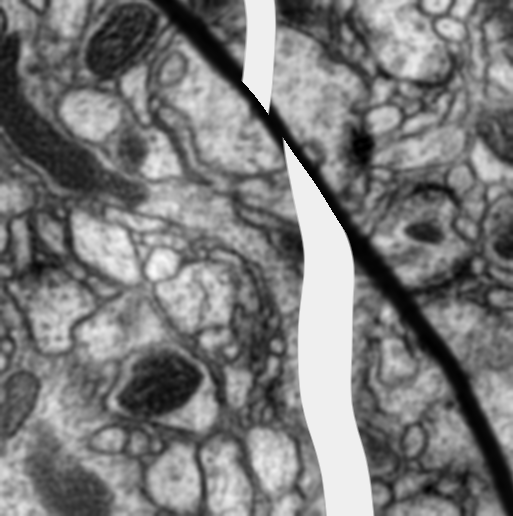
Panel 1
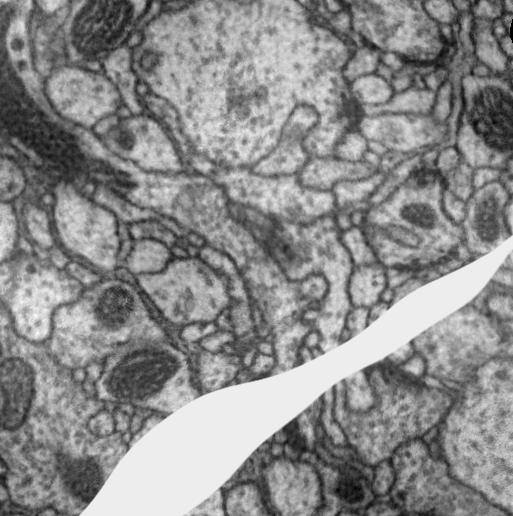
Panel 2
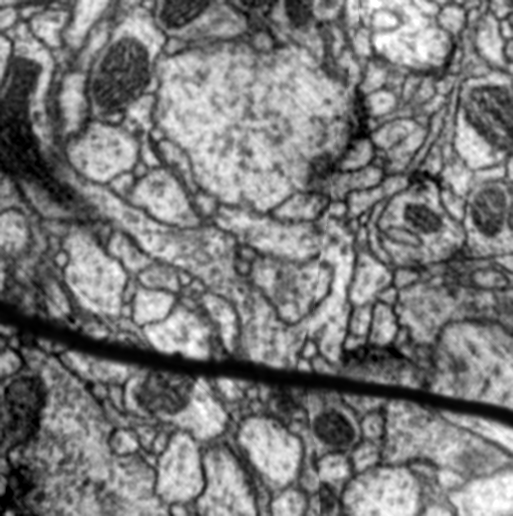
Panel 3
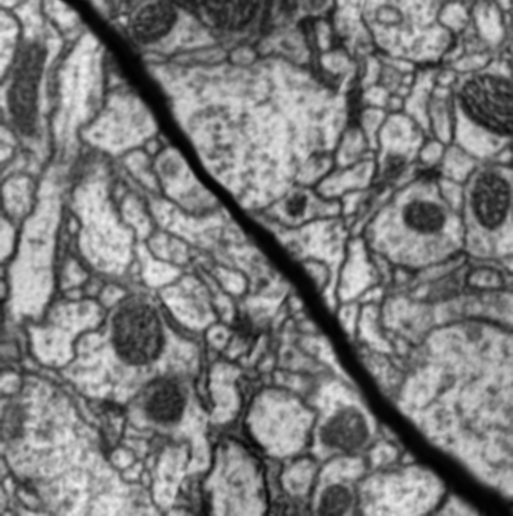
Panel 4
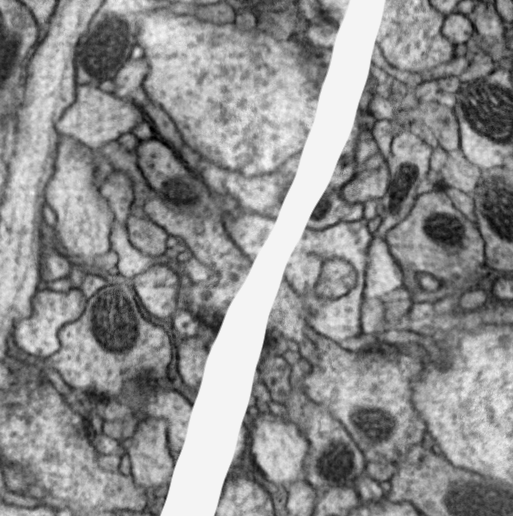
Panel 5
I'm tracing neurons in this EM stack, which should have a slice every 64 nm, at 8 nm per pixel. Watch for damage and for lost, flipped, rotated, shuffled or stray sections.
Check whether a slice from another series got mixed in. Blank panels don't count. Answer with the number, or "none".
none

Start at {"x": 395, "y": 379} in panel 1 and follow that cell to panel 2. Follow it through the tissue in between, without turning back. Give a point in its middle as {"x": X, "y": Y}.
{"x": 298, "y": 251}

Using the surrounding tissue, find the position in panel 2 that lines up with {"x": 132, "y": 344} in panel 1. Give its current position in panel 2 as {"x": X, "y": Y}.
{"x": 111, "y": 333}

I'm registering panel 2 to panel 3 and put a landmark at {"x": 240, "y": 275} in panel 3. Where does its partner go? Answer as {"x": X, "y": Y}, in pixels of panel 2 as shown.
{"x": 235, "y": 229}

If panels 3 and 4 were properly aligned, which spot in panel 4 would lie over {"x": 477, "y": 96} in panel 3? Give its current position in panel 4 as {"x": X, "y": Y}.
{"x": 478, "y": 90}

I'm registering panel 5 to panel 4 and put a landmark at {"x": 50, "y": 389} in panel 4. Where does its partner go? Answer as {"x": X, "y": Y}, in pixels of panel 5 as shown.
{"x": 36, "y": 378}

